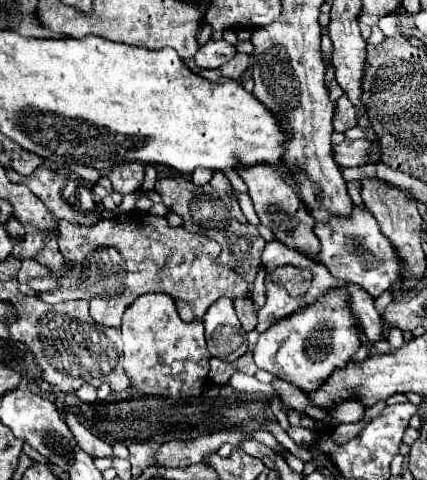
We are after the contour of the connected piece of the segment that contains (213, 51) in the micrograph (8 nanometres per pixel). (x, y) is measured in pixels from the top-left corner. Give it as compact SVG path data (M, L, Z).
M208 41L204 47L198 49L194 61L200 69L218 69L228 63L236 55L236 47L228 41Z

